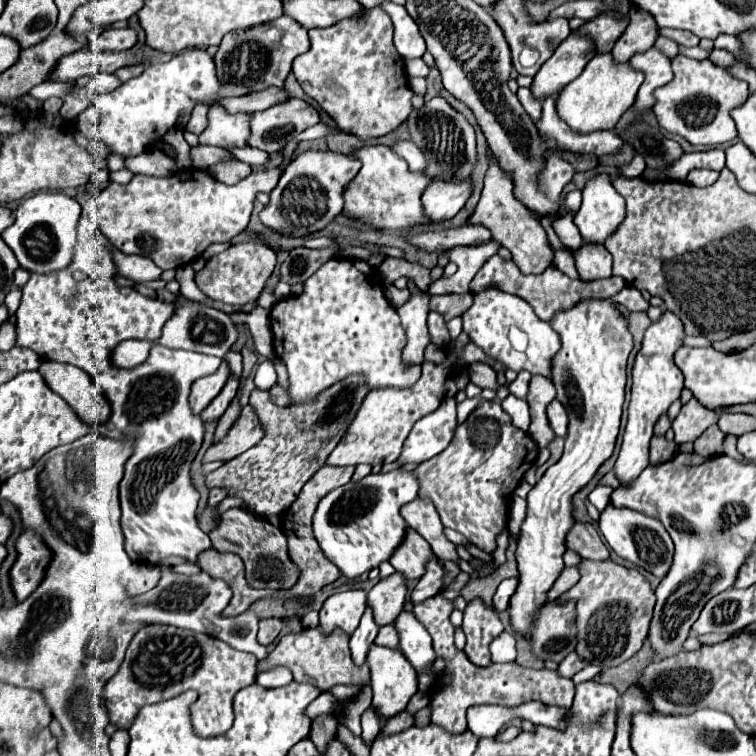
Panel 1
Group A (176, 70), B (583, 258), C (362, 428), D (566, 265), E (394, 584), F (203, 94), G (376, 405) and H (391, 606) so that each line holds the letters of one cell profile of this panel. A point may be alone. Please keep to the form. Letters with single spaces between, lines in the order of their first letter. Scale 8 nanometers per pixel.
A F
B
C G
D
E H

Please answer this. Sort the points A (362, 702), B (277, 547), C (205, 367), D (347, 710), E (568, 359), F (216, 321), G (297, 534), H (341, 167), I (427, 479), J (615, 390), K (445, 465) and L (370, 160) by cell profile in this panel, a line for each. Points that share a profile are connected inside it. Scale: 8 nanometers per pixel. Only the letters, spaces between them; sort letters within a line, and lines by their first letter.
A D
B
C
E J
F
G
H
I K
L

